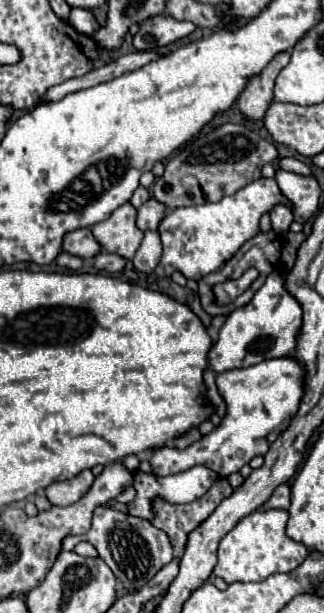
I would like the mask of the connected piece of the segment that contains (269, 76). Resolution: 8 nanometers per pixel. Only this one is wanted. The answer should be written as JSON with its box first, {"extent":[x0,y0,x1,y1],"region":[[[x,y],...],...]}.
{"extent":[238,54,290,120],"region":[[[278,54],[256,78],[252,78],[246,90],[238,98],[238,108],[248,120],[262,120],[270,102],[274,100],[274,82],[280,70],[290,62],[290,54]]]}

